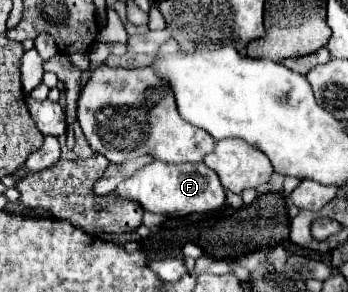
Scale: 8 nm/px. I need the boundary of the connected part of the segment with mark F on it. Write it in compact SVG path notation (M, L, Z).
M152 161L150 165L136 171L130 179L120 183L112 195L138 201L146 211L162 213L162 215L164 213L178 213L178 215L206 213L222 207L226 201L224 187L218 175L214 175L214 171L210 171L204 163L174 165L164 161Z

